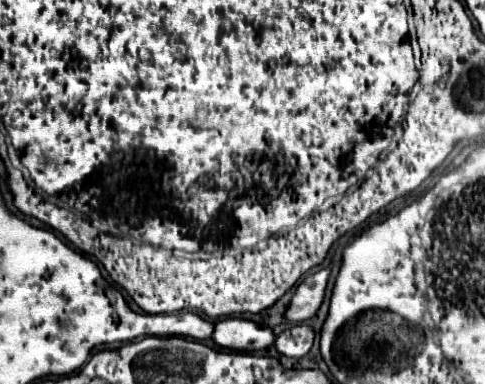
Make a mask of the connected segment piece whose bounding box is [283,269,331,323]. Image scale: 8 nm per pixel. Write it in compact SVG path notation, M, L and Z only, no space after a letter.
M321 269L309 277L305 277L297 289L295 289L295 295L289 303L289 307L285 309L283 317L291 323L301 323L301 321L307 321L311 319L319 305L323 303L323 295L325 295L325 285L327 285L327 279L329 279L329 269Z

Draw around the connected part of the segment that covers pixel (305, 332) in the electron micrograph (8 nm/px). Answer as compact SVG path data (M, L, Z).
M295 325L291 329L297 329L297 335L293 335L291 331L279 333L277 339L275 339L275 349L285 357L299 359L299 357L309 353L309 349L313 345L313 339L315 339L315 333L307 325Z

